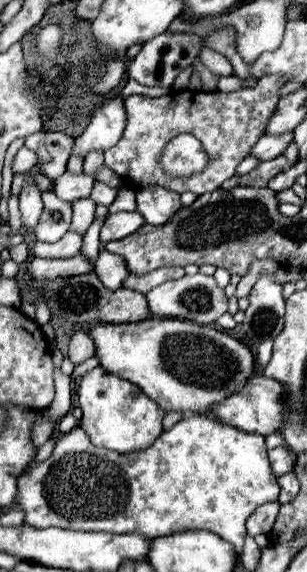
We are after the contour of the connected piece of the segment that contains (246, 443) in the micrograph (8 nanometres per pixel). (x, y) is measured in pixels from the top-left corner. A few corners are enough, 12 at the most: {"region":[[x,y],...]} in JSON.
{"region":[[201,414],[127,454],[75,428],[17,478],[35,528],[243,552],[263,436]]}

